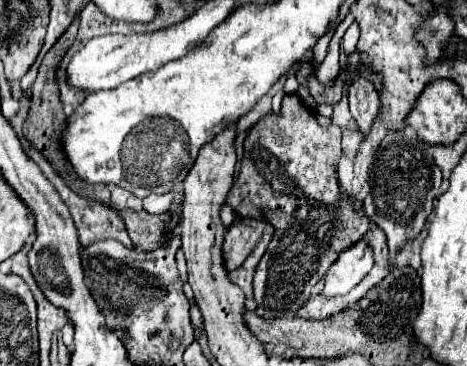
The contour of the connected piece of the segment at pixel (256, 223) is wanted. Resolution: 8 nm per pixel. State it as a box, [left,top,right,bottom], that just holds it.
[224,217,266,271]

